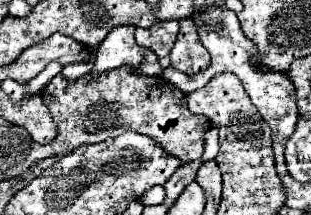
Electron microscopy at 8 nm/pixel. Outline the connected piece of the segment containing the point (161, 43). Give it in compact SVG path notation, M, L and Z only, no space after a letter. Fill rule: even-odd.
M168 20L168 22L160 22L152 28L136 28L135 39L138 46L150 48L162 58L162 56L170 54L172 40L176 40L176 34L178 34L178 22Z

